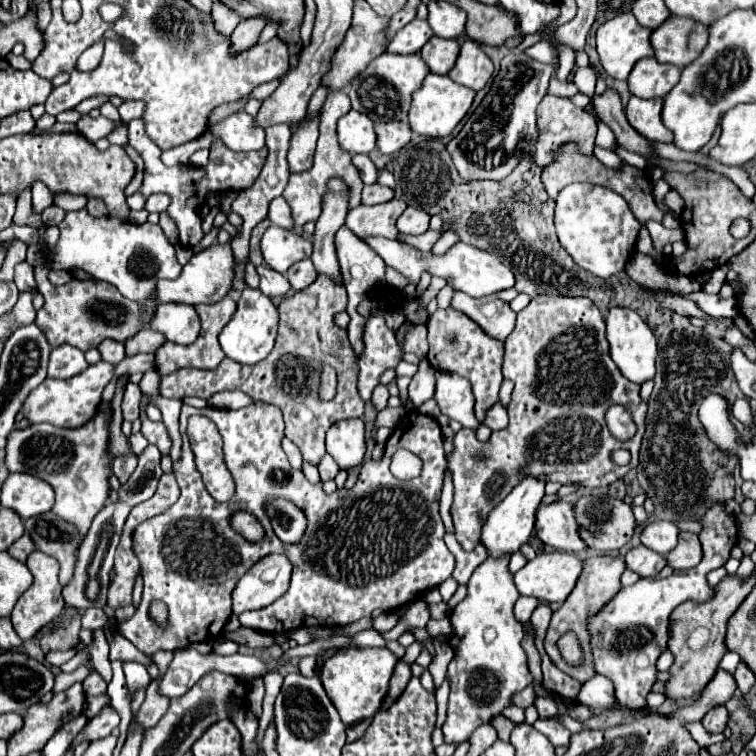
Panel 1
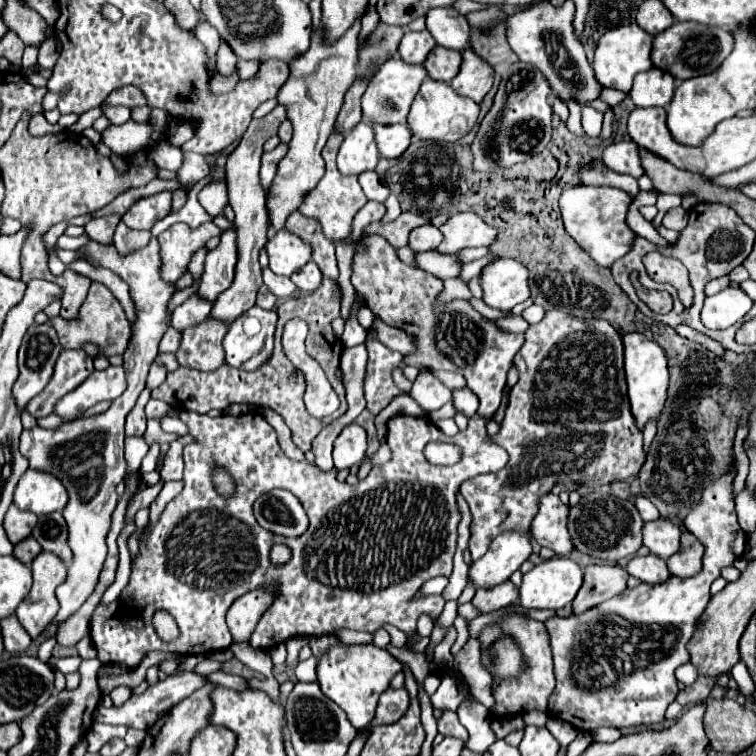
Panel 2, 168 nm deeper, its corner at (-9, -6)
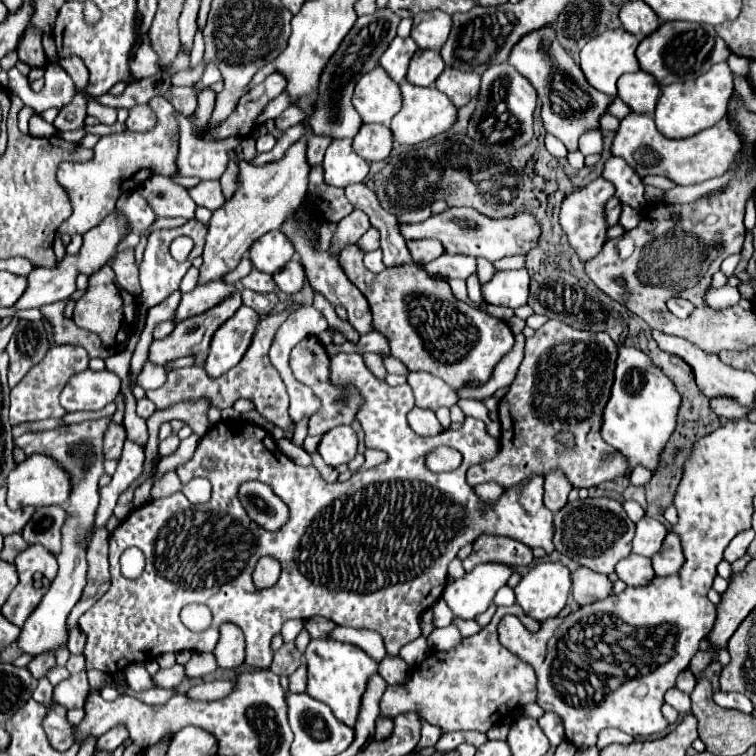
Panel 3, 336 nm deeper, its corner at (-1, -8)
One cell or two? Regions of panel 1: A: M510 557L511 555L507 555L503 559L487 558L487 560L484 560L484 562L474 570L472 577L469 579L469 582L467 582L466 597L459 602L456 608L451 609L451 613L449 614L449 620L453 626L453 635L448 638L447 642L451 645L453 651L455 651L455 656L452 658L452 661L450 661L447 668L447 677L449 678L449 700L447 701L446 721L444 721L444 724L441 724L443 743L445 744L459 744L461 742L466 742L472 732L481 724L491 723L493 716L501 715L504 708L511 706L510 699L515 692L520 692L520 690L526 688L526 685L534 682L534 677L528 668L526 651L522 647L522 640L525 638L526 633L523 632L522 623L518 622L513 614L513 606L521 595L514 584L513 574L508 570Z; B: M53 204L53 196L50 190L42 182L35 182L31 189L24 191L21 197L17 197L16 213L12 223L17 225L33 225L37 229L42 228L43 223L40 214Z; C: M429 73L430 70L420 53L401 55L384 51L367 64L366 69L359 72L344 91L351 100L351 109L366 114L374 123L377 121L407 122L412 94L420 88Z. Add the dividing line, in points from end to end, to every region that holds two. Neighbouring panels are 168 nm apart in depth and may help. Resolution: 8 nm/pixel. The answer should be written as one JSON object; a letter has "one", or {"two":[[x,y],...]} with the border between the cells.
{"A":"one","B":{"two":[[31,189],[31,210],[39,215]]},"C":"one"}

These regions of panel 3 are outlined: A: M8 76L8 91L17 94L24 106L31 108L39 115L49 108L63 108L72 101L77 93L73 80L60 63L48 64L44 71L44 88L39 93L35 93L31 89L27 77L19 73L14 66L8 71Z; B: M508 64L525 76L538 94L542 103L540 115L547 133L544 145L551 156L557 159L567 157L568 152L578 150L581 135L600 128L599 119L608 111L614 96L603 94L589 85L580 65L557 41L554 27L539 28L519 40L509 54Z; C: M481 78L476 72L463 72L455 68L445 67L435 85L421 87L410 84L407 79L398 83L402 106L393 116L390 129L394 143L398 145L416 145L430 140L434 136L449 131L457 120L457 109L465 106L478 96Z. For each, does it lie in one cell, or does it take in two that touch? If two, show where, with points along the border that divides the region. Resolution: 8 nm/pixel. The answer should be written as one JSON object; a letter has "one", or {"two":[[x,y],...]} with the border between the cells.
{"A":"one","B":{"two":[[547,134],[554,135],[568,151]]},"C":{"two":[[433,85],[442,91],[457,108]]}}

